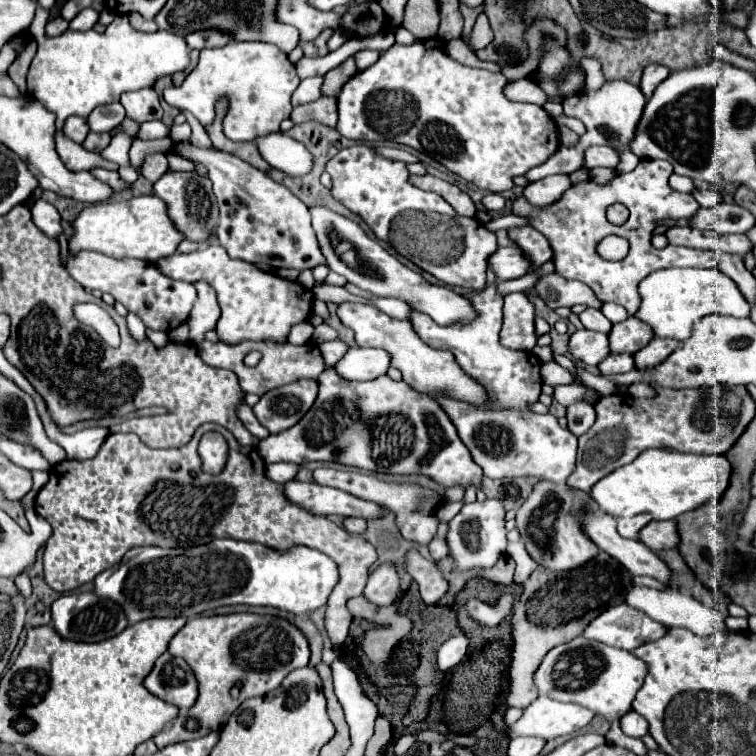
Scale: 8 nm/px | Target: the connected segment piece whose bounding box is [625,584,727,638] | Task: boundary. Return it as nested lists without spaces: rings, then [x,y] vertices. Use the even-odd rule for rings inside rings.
[[[631,584],[631,590],[627,592],[627,598],[625,598],[625,604],[631,604],[631,608],[637,608],[637,610],[643,610],[649,618],[653,618],[655,622],[663,624],[663,626],[681,626],[681,628],[687,628],[699,636],[717,636],[717,638],[723,638],[727,634],[727,626],[723,622],[723,618],[713,610],[713,608],[707,608],[705,604],[697,602],[695,598],[691,596],[685,596],[673,588],[663,588],[663,590],[655,590],[655,588],[645,588],[645,586],[639,586],[639,584]]]

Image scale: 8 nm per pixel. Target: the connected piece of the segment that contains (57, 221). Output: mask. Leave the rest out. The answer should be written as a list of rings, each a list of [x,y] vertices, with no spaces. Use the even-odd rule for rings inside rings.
[[[37,200],[33,206],[33,222],[35,226],[49,236],[51,240],[59,240],[59,236],[63,236],[63,226],[61,226],[61,216],[57,212],[57,208],[45,200]]]

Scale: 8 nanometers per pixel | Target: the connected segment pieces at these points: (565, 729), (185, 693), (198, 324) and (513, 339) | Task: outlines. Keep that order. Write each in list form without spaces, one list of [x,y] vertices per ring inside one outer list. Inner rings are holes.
[[[539,696],[523,710],[523,716],[515,724],[507,726],[507,738],[535,736],[549,742],[557,736],[577,732],[587,726],[591,718],[593,712],[579,704],[563,704],[547,696]]]
[[[165,654],[159,658],[143,680],[143,686],[163,702],[177,706],[181,712],[187,712],[197,700],[197,680],[183,658]]]
[[[195,282],[197,288],[197,302],[193,304],[193,310],[189,314],[187,326],[191,330],[191,344],[199,346],[199,342],[205,340],[205,334],[217,328],[219,322],[219,304],[215,298],[215,290],[207,286],[205,282]]]
[[[511,292],[505,296],[503,306],[503,328],[501,328],[501,344],[513,350],[531,352],[537,336],[533,328],[535,306],[523,292]]]

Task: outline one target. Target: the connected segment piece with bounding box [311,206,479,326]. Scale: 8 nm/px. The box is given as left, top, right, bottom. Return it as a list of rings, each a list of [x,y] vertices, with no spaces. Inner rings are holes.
[[[319,206],[311,208],[311,216],[313,216],[313,228],[319,238],[323,256],[327,258],[327,266],[333,272],[345,276],[351,284],[359,286],[361,290],[373,296],[381,296],[381,298],[399,298],[407,302],[411,308],[431,316],[441,326],[451,326],[453,322],[471,322],[471,318],[479,316],[475,314],[475,306],[471,306],[469,298],[457,294],[449,286],[431,284],[421,274],[403,266],[379,242],[373,242],[357,222]],[[347,252],[353,252],[351,262],[347,262],[347,256],[345,256]]]

